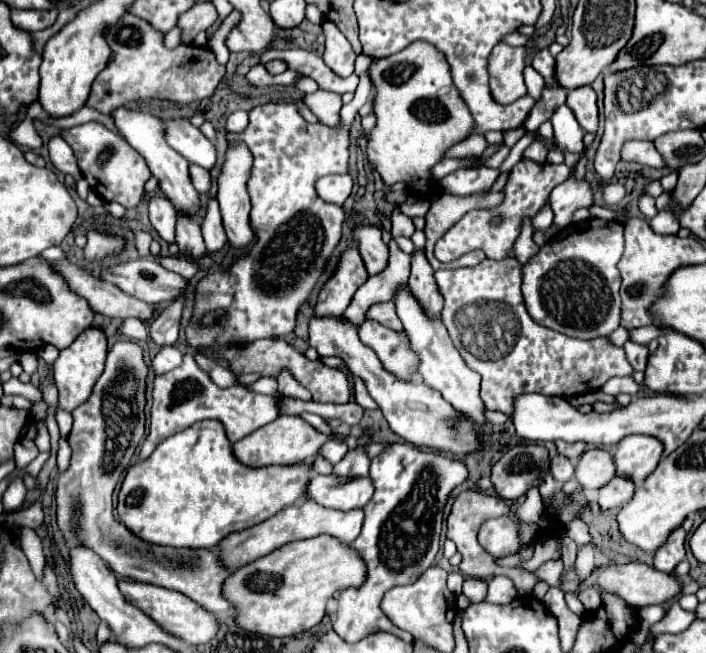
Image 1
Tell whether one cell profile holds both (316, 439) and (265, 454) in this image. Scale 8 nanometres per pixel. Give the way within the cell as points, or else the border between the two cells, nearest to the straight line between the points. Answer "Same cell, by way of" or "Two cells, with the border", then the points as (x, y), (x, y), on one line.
Same cell, by way of (296, 451)

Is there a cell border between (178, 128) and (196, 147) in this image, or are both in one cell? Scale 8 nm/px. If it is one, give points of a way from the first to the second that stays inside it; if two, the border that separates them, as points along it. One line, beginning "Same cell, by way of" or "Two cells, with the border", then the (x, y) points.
Same cell, by way of (188, 144)

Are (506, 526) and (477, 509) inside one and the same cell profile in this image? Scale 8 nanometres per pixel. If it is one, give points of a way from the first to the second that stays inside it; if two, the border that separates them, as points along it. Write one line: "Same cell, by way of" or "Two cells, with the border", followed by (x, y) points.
Two cells, with the border (498, 557), (491, 555), (479, 543), (479, 529), (484, 522), (498, 519), (505, 515), (509, 516), (511, 511)

